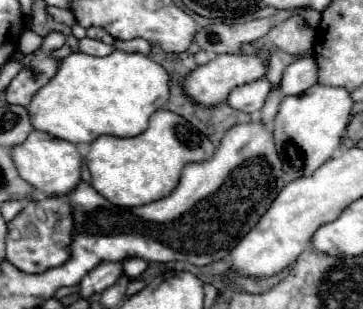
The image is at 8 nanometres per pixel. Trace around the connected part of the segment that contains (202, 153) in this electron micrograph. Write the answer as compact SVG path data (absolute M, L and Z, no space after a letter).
M157 110L143 134L133 138L99 136L89 146L85 160L91 172L91 186L105 200L111 200L111 204L133 208L169 196L177 188L181 170L187 164L205 162L213 154L215 146L211 140L195 126L191 126L191 122L169 110Z

